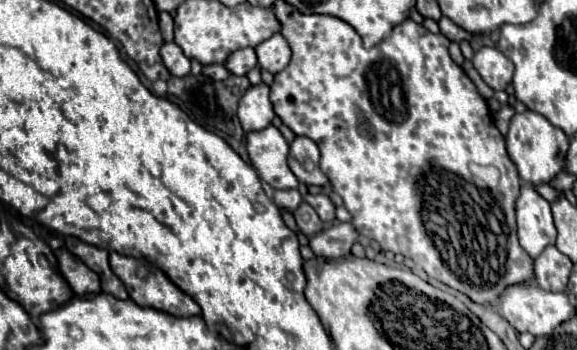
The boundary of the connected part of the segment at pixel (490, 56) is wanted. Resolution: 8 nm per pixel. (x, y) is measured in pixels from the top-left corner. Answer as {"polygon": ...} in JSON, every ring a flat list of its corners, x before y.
{"polygon":[[481,47,473,55,473,67,495,91,503,91,513,77,513,63,497,47]]}

